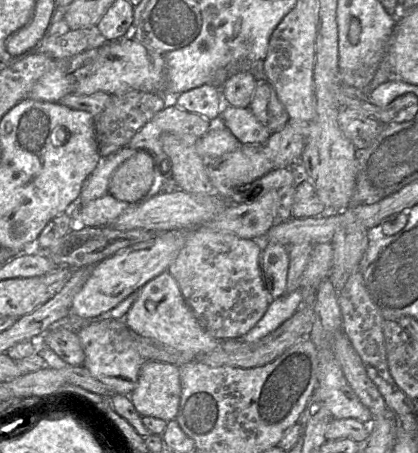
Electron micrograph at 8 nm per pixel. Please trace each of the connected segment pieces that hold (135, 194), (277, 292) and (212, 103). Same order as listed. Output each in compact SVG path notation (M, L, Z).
M145 150L136 152L113 173L108 193L115 199L128 203L139 203L148 196L154 181L155 162Z
M265 242L261 251L261 269L264 286L272 299L286 294L288 268L288 247Z
M207 83L171 98L176 106L211 120L221 112L221 92L214 84Z

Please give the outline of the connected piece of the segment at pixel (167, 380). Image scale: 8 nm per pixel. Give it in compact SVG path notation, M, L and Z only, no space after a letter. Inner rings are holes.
M146 361L129 397L142 417L150 416L167 422L175 419L181 399L179 367Z

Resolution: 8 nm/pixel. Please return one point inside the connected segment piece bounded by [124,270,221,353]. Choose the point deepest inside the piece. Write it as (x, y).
(160, 312)

